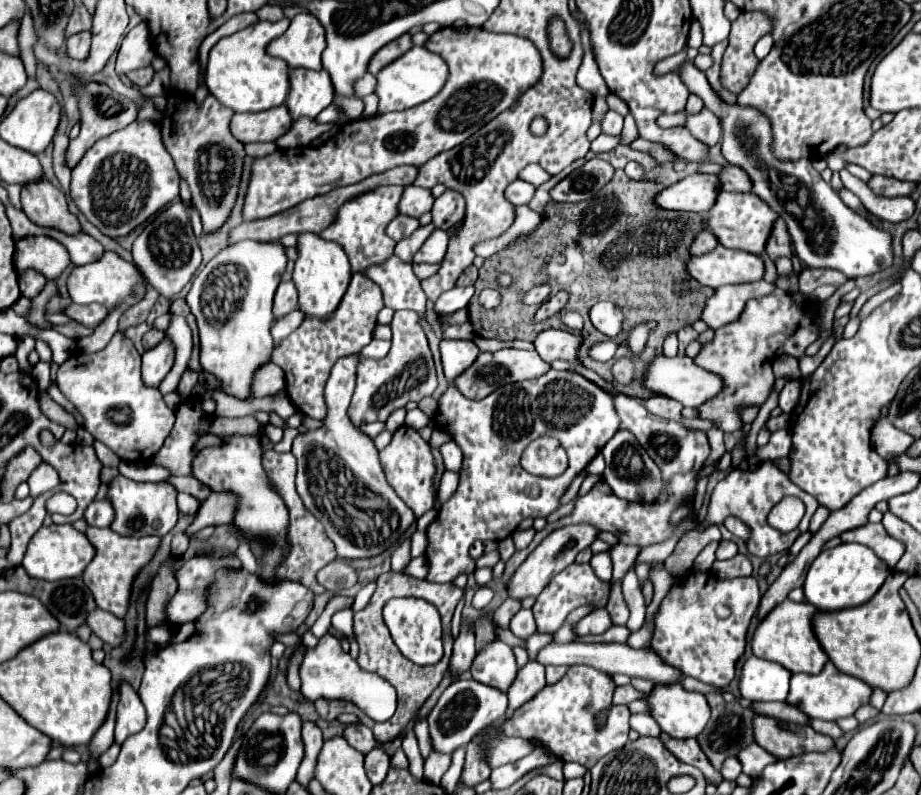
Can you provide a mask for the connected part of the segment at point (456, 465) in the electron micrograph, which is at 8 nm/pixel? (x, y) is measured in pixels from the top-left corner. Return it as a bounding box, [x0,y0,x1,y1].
[440,441,462,471]

